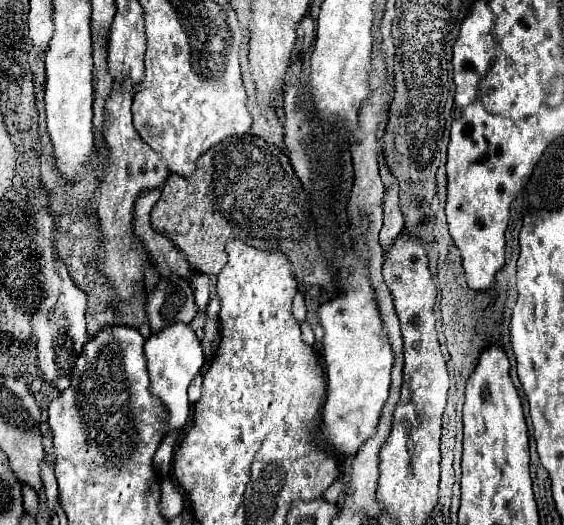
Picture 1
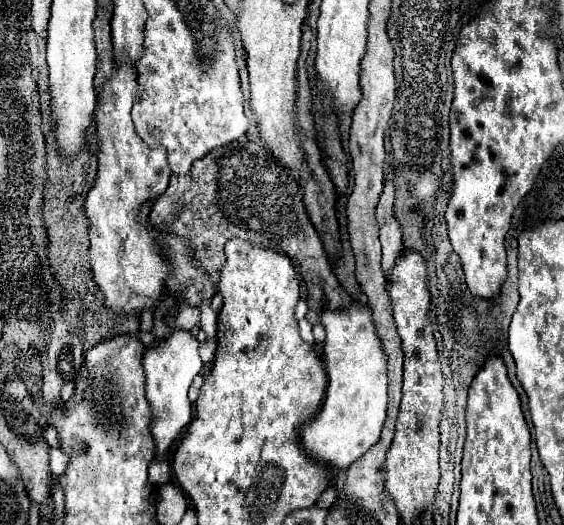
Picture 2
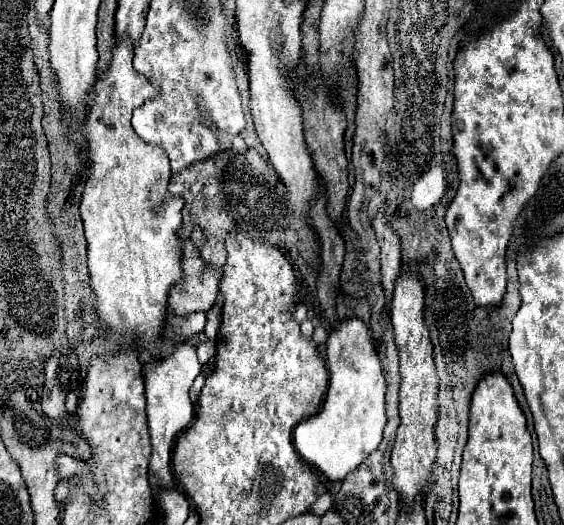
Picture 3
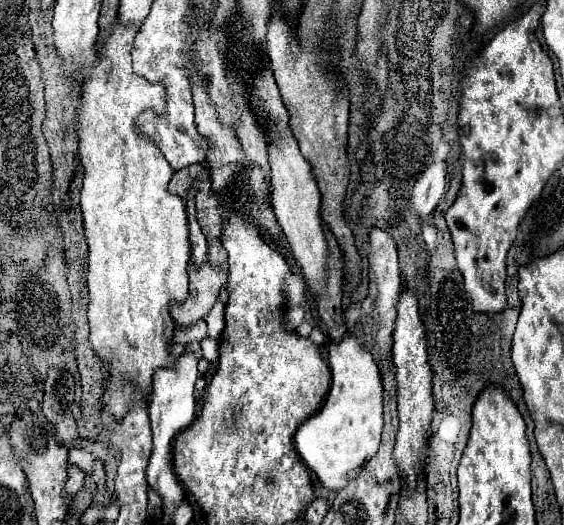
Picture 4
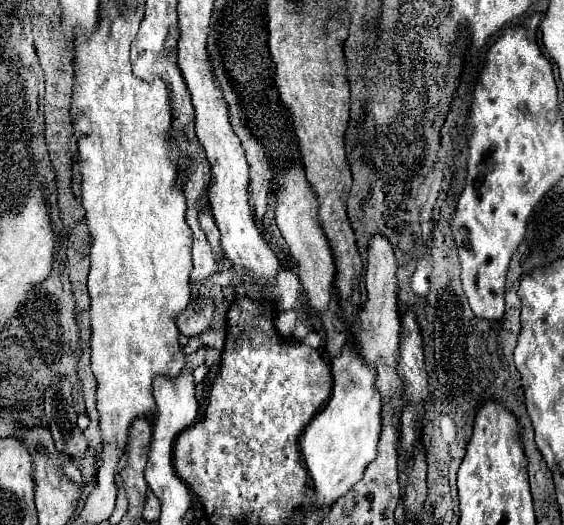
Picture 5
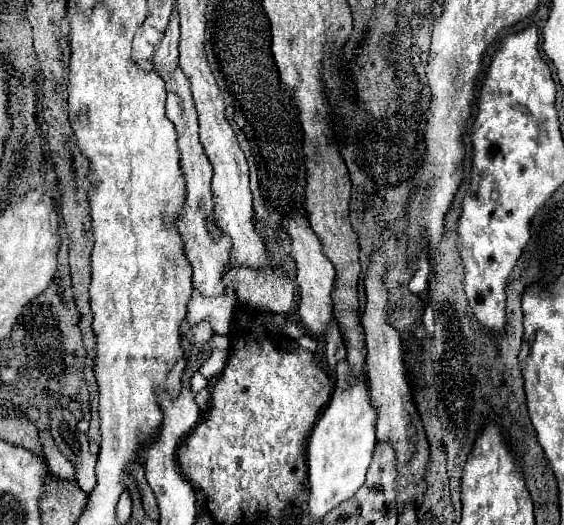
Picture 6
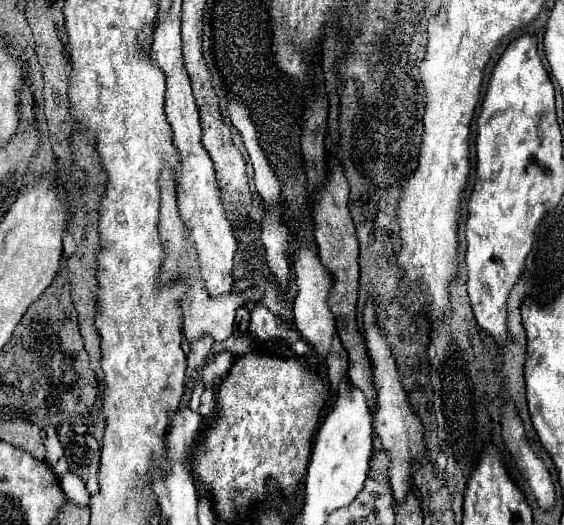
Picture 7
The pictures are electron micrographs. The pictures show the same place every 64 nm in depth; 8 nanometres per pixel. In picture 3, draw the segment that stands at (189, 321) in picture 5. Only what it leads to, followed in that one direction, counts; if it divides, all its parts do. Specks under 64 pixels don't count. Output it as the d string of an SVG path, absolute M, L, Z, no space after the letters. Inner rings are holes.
M184 240L184 286L180 290L172 290L168 298L168 308L176 316L190 316L194 312L208 312L218 296L220 274L210 268L192 246L190 240Z

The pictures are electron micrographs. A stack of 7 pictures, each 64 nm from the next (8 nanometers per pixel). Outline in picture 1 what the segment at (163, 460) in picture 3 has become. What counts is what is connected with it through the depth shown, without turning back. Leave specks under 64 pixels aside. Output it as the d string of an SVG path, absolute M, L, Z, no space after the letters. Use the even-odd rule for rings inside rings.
M176 324L176 326L168 326L168 330L162 330L160 334L152 334L146 344L144 344L144 356L148 360L148 374L150 374L150 392L154 398L158 398L166 412L168 412L168 420L166 420L166 432L164 434L172 434L176 430L180 430L188 416L190 416L190 402L188 402L188 386L194 380L194 376L200 372L202 364L204 364L204 354L200 348L200 340L196 338L196 334L192 332L190 326L184 324Z

